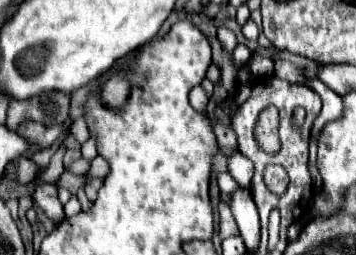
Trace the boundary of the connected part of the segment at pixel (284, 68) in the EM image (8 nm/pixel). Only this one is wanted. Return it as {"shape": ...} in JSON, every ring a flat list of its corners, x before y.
{"shape":[[278,60,274,64,274,76,286,80,286,82,298,82,302,84,304,82,304,72,300,68,296,68,292,62,286,62,286,60]]}

